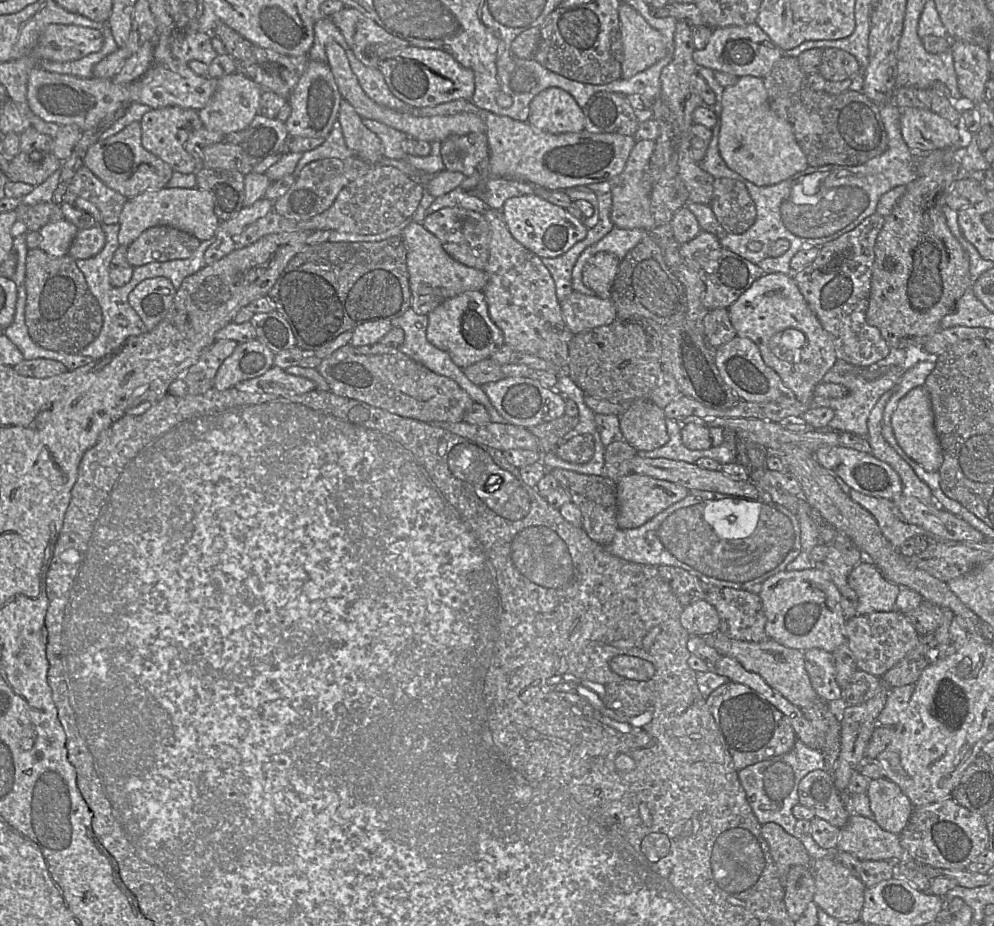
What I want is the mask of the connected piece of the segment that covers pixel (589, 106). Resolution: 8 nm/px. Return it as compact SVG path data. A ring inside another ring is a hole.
M597 92L582 108L584 130L591 133L617 133L633 136L639 122L626 96L614 92Z

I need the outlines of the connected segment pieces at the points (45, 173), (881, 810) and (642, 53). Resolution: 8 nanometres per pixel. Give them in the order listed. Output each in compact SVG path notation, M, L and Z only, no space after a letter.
M20 151L10 159L9 167L4 174L11 182L24 182L38 186L61 166L62 162L53 152L33 151L29 155Z
M886 777L870 780L866 794L877 824L883 830L899 835L913 812L910 799Z
M620 4L618 17L623 50L621 78L628 79L664 57L666 45L660 32L628 4Z

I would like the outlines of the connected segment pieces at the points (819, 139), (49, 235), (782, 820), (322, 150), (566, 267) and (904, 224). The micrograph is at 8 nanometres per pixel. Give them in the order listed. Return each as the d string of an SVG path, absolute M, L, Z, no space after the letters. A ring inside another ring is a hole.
M784 56L778 60L763 78L771 110L792 126L795 139L810 167L826 165L858 166L885 152L888 137L880 117L880 106L868 99L862 91L847 90L840 94L816 92L807 83L797 57Z
M65 219L48 223L39 230L41 242L38 248L52 257L68 255L78 230L74 224Z
M796 739L793 748L782 755L747 766L738 772L740 783L746 798L758 822L763 825L773 822L780 825L788 834L802 842L812 860L820 860L826 856L835 856L837 849L823 849L810 834L796 830L797 819L792 809L799 803L798 786L804 776L813 770L825 770L826 764L821 751L805 745Z
M336 120L336 123L324 142L315 149L303 153L293 175L297 177L301 170L312 161L325 158L345 159L352 156L355 155L353 151L347 147L342 128Z
M579 241L561 256L541 258L542 263L554 280L559 302L562 302L573 291L572 270L578 257L585 249L584 242Z
M949 147L930 152L914 152L914 154L917 177L914 181L906 185L904 195L896 203L891 213L884 217L882 229L876 238L874 246L875 259L871 278L869 304L866 311L867 322L879 329L882 337L885 339L890 348L899 349L905 349L913 345L922 346L923 343L940 328L940 323L943 317L953 313L956 310L957 304L963 293L965 293L966 289L971 287L973 284L969 272L970 264L968 253L951 233L942 210L946 205L945 200L952 184L956 180L959 180L964 176L968 176L968 174L963 173L960 165L961 147Z

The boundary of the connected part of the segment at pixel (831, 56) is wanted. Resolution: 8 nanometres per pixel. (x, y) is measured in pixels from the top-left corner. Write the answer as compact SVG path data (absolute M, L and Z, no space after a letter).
M826 48L823 50L818 73L827 81L851 79L859 72L859 63L849 52L838 48Z

